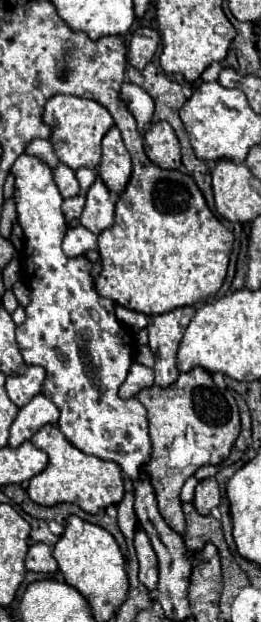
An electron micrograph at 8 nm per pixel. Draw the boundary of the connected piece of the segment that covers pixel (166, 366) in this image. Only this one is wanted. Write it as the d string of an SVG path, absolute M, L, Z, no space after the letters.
M178 307L174 311L154 315L148 325L150 349L156 357L154 375L156 375L156 385L160 387L172 385L180 375L180 371L176 369L176 353L180 339L192 317L194 317L194 307Z

